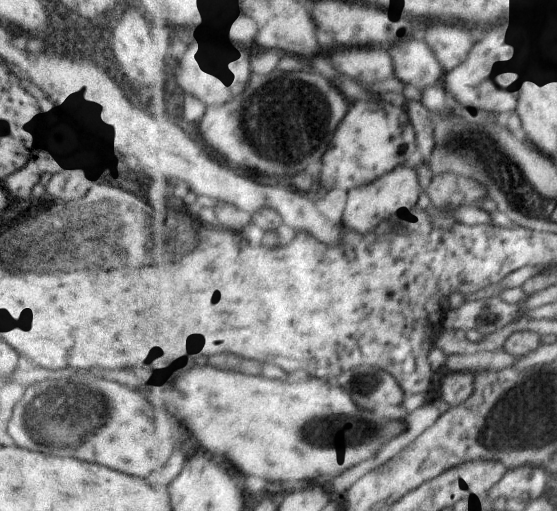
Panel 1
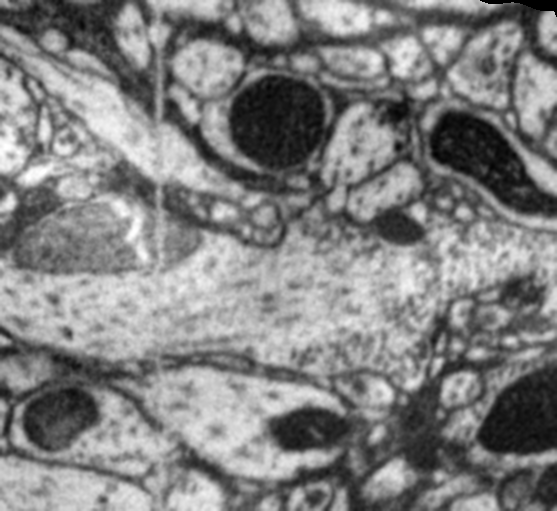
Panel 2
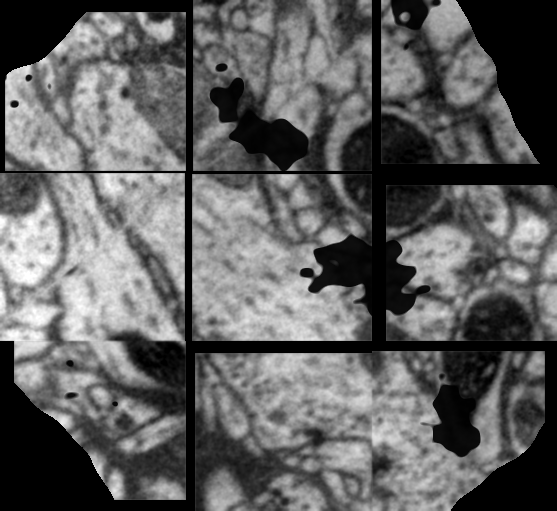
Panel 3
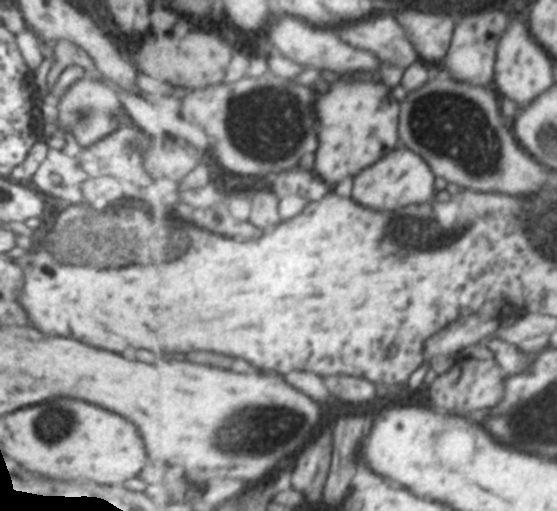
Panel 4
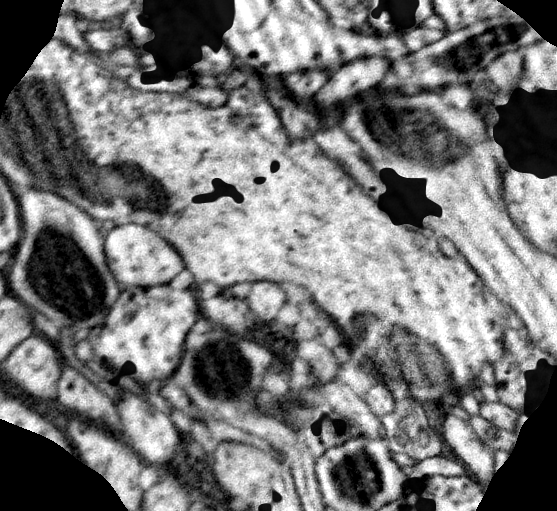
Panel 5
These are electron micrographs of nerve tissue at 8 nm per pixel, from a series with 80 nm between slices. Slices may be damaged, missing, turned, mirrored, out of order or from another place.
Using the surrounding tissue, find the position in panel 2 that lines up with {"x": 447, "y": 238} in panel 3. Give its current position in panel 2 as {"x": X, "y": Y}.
{"x": 349, "y": 115}

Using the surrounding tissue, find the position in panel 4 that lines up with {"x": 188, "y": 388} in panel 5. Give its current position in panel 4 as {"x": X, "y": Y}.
{"x": 281, "y": 95}

